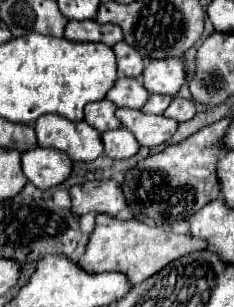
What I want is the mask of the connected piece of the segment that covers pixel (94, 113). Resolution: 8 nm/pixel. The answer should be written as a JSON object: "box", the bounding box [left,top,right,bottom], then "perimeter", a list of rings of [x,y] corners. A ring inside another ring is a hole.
{"box":[85,99,121,133],"perimeter":[[[109,99],[89,103],[85,107],[85,121],[101,133],[105,133],[109,129],[117,129],[117,127],[121,127],[121,121],[115,117],[115,109],[117,109],[117,105]]]}

